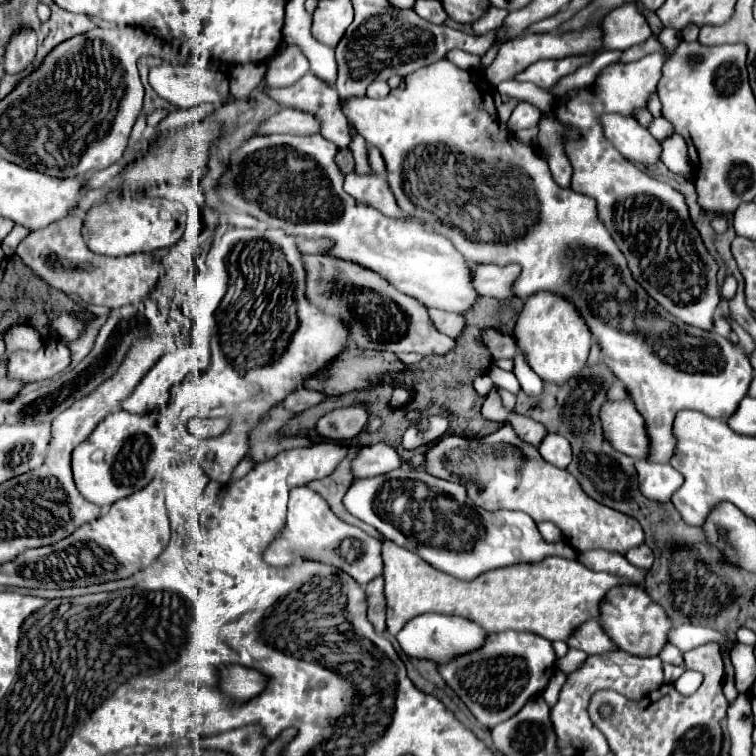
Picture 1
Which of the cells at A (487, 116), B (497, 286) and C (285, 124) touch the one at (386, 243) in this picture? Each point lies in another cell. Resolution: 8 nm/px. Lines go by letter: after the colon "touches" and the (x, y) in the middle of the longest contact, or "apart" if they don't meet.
A: touches (448, 239)
B: touches (473, 281)
C: touches (287, 133)

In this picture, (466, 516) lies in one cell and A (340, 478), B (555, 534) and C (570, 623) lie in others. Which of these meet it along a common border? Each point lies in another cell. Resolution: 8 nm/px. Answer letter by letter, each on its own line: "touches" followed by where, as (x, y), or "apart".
A: touches (359, 517)
B: touches (544, 538)
C: touches (481, 573)

